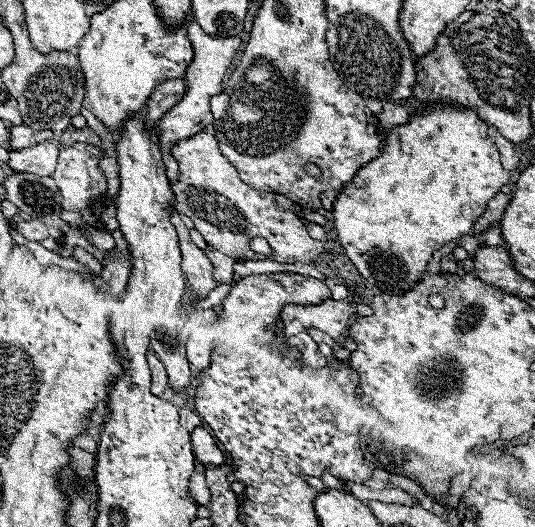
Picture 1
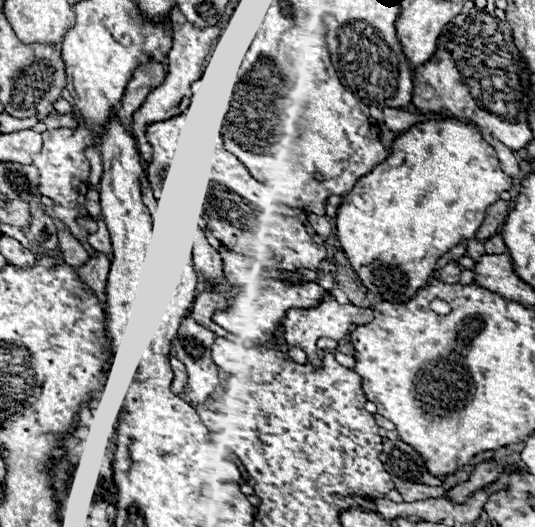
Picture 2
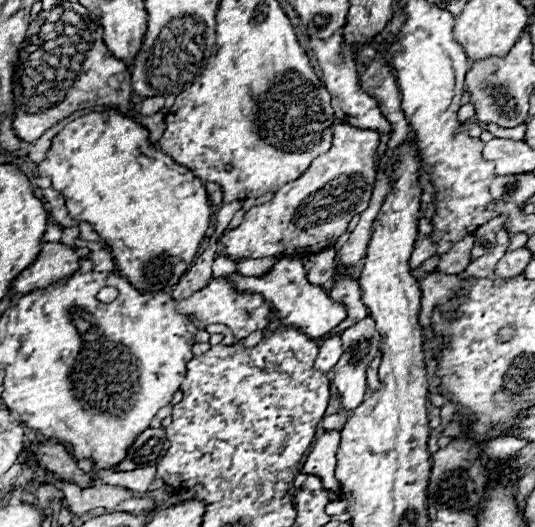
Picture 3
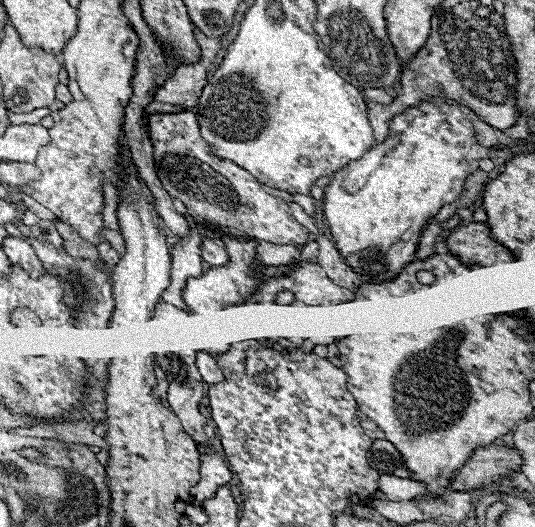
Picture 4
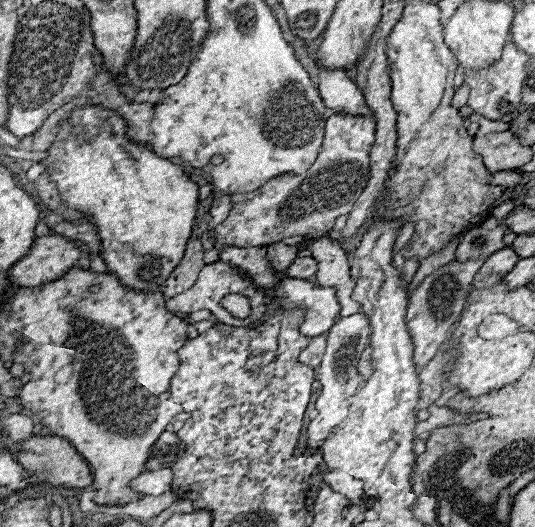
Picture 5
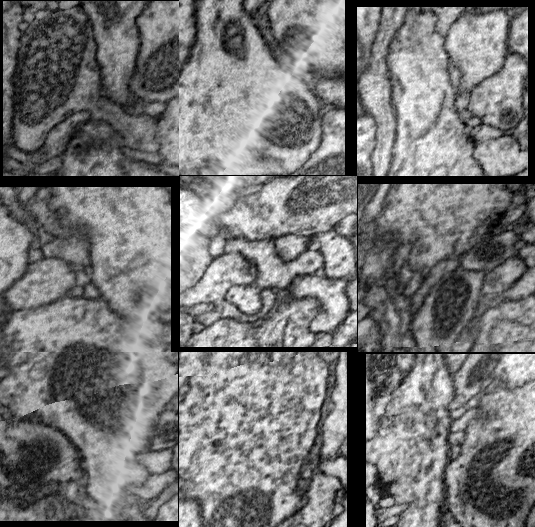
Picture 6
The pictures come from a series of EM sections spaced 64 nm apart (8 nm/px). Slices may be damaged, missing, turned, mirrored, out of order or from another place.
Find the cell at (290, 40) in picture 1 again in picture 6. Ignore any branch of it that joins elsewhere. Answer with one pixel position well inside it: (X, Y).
(234, 110)

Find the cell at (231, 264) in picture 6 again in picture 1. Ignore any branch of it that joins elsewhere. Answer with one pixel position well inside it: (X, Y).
(332, 317)

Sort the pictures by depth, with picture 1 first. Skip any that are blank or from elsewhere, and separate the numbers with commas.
1, 2, 3, 4, 5, 6

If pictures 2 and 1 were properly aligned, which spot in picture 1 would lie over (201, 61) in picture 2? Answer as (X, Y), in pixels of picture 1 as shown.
(220, 74)

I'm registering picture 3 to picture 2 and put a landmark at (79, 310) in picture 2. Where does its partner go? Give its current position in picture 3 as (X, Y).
(451, 318)

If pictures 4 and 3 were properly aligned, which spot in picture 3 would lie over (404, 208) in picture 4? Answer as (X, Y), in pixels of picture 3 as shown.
(129, 218)

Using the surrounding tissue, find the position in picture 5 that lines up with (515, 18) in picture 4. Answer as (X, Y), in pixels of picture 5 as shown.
(5, 19)

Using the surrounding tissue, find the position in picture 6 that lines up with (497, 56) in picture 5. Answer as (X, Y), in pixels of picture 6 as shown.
(496, 62)

